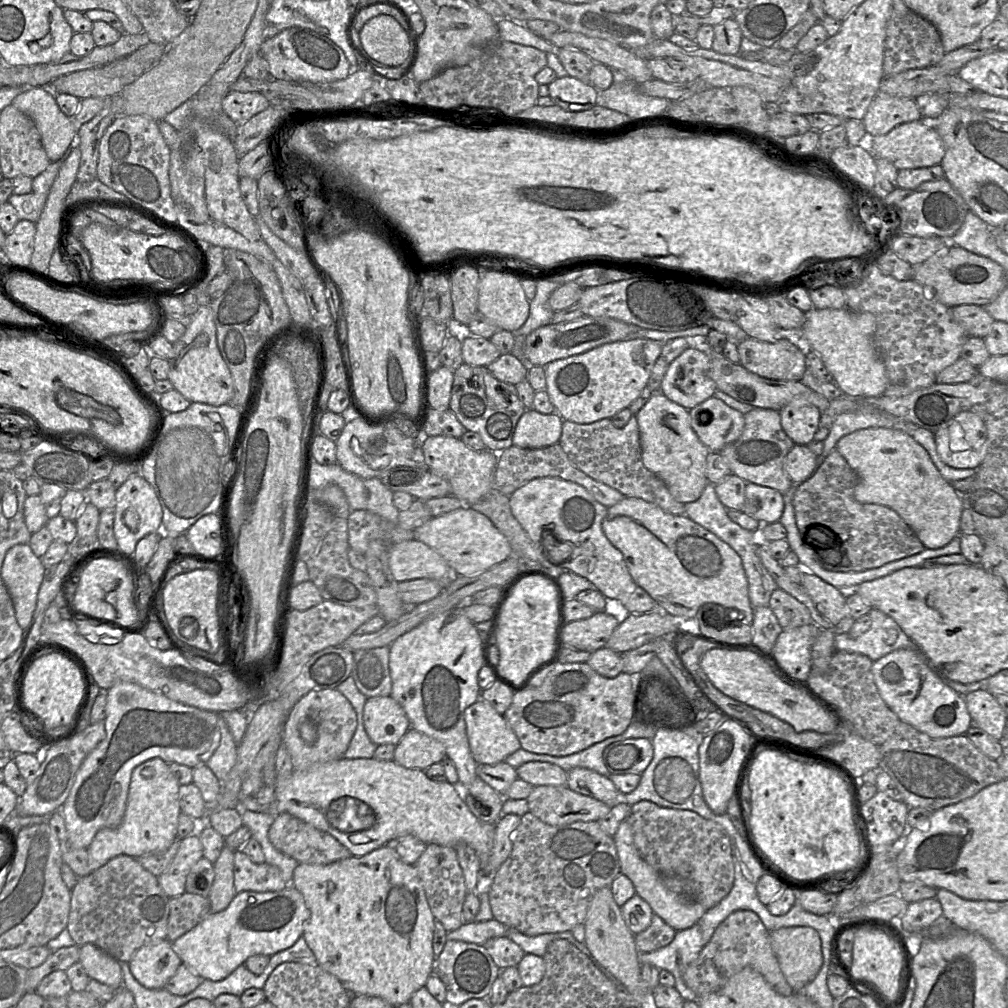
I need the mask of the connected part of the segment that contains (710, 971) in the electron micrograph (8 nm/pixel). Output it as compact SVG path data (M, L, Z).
M737 910L716 928L697 959L685 968L683 979L700 1000L721 989L733 975L744 968L752 968L760 973L771 988L782 996L790 996L795 992L780 969L772 950L770 932L759 916L750 910Z

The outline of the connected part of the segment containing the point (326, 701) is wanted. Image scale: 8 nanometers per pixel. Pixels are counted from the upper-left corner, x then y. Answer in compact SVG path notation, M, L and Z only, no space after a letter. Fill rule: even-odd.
M337 689L312 690L304 695L290 711L283 727L283 744L289 752L295 770L303 770L315 763L324 763L343 758L357 726L356 712L349 700ZM311 719L317 725L317 739L313 744L307 744L300 736L300 724Z

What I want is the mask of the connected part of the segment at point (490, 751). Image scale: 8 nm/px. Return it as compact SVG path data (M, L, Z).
M478 699L464 711L466 734L477 764L496 764L521 748L520 742L487 701Z

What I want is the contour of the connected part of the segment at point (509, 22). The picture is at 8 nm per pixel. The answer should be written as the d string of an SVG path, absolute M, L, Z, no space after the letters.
M507 17L495 19L500 33L500 40L515 42L525 46L532 46L546 53L553 52L558 55L559 48L520 23Z

